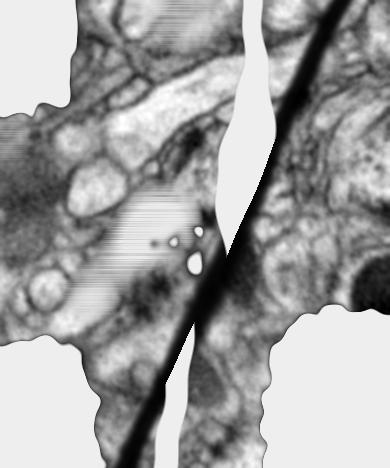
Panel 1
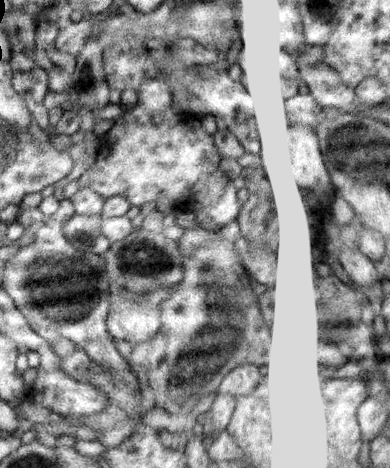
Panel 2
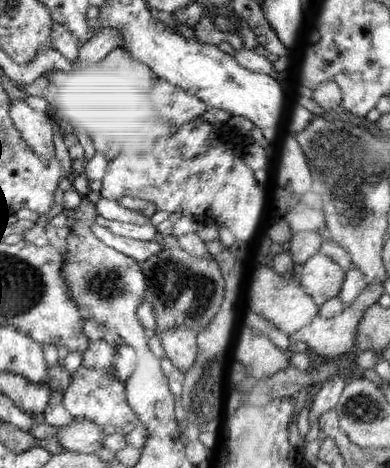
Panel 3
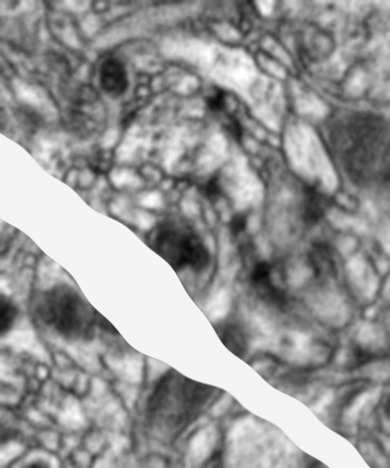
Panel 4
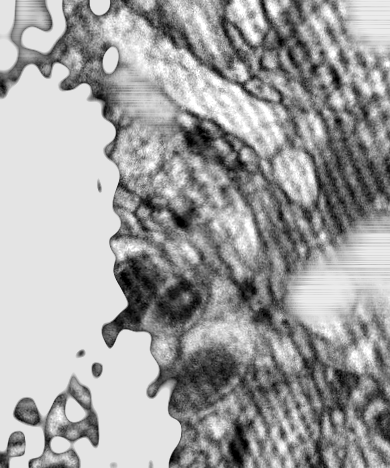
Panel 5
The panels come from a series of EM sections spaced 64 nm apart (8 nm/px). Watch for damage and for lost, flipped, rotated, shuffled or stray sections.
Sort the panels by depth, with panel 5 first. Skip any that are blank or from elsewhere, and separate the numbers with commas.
5, 1, 3, 4, 2

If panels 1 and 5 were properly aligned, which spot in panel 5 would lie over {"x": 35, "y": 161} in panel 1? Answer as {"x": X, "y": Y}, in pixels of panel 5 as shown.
{"x": 339, "y": 146}

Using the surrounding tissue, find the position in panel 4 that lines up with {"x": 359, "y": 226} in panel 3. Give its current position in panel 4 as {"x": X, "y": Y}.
{"x": 389, "y": 227}

